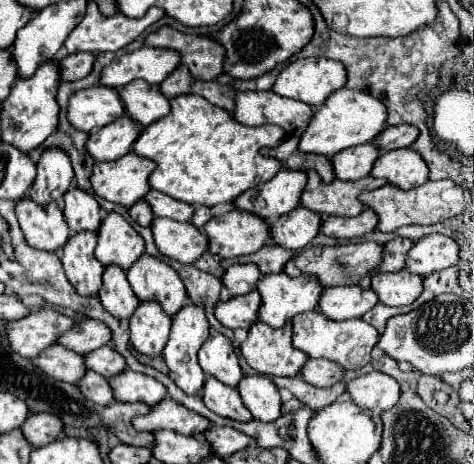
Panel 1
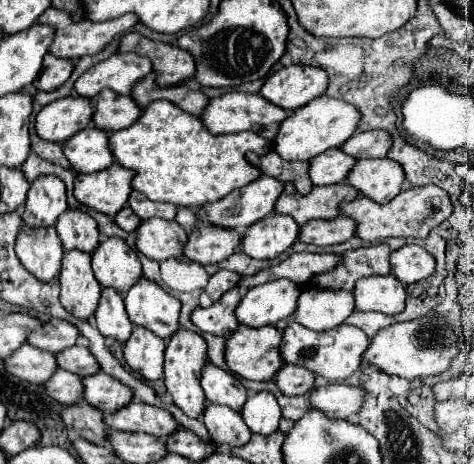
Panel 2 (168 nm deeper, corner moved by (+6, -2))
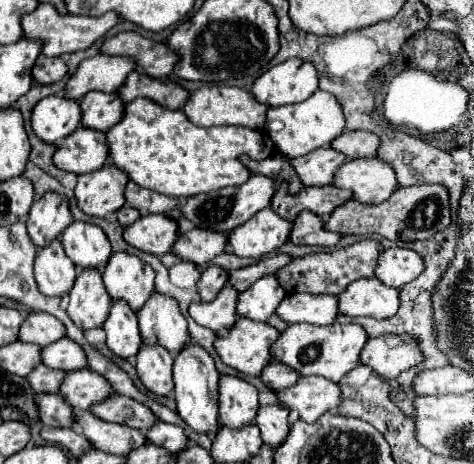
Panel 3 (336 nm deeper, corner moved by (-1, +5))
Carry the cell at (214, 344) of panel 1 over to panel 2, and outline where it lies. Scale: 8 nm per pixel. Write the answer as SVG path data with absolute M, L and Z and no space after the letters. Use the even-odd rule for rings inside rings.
M207 363L203 369L201 387L205 389L207 403L211 405L227 405L235 411L241 411L245 405L247 389L241 385L241 381L233 373L223 371L211 363Z

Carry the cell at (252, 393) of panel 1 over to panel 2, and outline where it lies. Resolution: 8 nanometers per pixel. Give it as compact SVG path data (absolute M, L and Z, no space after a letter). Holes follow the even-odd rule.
M261 391L249 395L245 407L241 409L241 417L253 433L267 437L279 429L281 409L269 391Z

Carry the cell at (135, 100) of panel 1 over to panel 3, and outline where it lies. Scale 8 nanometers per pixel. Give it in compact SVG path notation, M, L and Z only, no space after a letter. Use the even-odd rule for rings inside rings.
M92 90L80 100L80 108L82 126L100 132L108 132L108 128L112 128L112 124L118 124L118 120L124 116L124 102L120 102L120 96L116 96L116 92L104 94Z

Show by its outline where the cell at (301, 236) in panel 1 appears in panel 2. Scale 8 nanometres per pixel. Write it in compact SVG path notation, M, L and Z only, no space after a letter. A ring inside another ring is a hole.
M271 213L249 231L245 231L241 239L241 249L245 255L253 259L275 259L285 249L289 249L299 237L299 225L293 223L287 215Z

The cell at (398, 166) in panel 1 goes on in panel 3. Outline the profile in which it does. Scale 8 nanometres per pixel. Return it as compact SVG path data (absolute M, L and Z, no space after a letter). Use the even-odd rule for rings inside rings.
M378 156L346 160L334 176L334 186L352 190L358 202L380 204L398 188L396 172L392 170L394 168Z

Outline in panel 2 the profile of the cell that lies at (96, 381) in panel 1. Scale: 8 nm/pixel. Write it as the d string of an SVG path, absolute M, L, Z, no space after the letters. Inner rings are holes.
M57 369L49 381L43 385L45 393L53 399L57 399L59 403L63 405L73 405L81 399L83 395L83 389L81 389L81 377L79 375L73 375L69 371L63 371L63 369Z

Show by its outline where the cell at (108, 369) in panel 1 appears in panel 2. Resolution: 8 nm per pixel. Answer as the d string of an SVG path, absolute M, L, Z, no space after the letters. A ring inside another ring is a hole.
M73 345L65 351L55 353L55 359L57 359L59 369L71 371L79 377L87 377L87 375L93 375L99 371L99 363L93 359L89 349L81 347L81 345Z

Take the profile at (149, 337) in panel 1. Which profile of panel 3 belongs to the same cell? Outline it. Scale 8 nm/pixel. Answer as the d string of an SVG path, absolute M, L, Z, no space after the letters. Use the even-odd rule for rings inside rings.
M142 344L136 354L136 372L142 384L154 394L168 394L172 384L172 354L160 344Z

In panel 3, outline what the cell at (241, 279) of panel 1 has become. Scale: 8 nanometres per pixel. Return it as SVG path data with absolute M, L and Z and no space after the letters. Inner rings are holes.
M208 266L204 272L202 272L202 278L198 282L198 292L200 292L200 298L204 302L212 302L214 296L224 288L224 284L228 282L228 272L224 268L218 268L218 266Z

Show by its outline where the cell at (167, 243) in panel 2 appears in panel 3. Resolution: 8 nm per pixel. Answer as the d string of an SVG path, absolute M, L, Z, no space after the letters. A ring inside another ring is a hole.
M146 214L124 230L128 244L148 254L166 254L178 240L178 224L162 214Z

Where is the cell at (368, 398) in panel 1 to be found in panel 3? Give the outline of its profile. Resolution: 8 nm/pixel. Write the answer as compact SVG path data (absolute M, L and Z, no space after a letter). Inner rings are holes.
M302 376L296 386L286 388L276 396L280 404L286 404L290 410L296 408L306 422L316 422L322 414L336 412L342 404L340 386L322 376Z

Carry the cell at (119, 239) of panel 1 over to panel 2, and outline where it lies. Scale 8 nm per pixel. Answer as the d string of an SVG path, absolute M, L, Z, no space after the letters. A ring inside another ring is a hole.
M119 237L105 239L93 253L93 273L101 287L113 287L125 295L141 279L137 253Z

